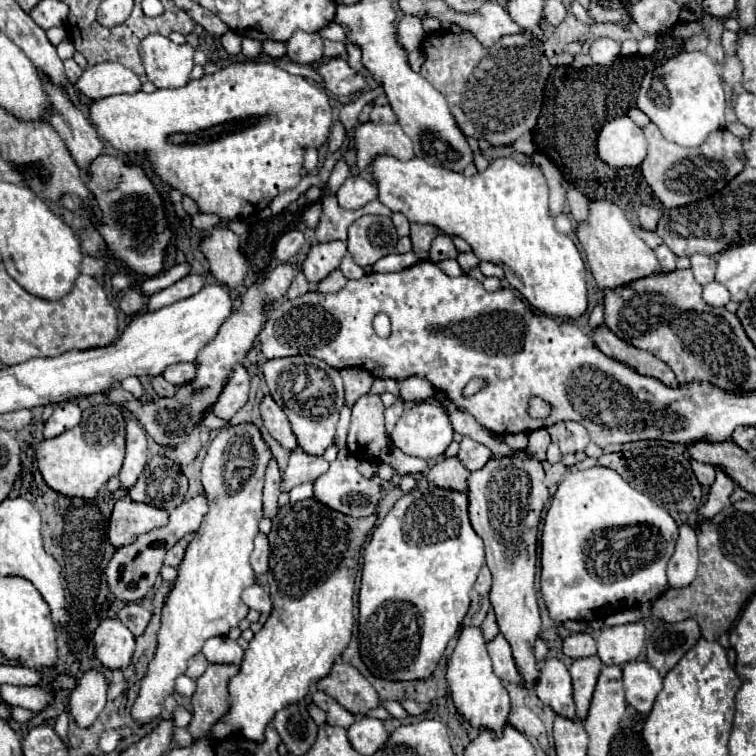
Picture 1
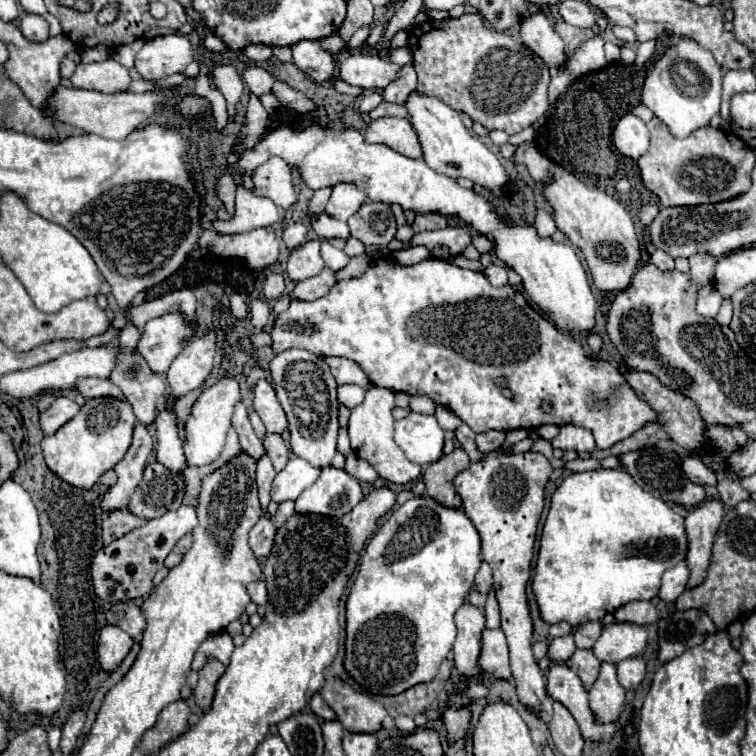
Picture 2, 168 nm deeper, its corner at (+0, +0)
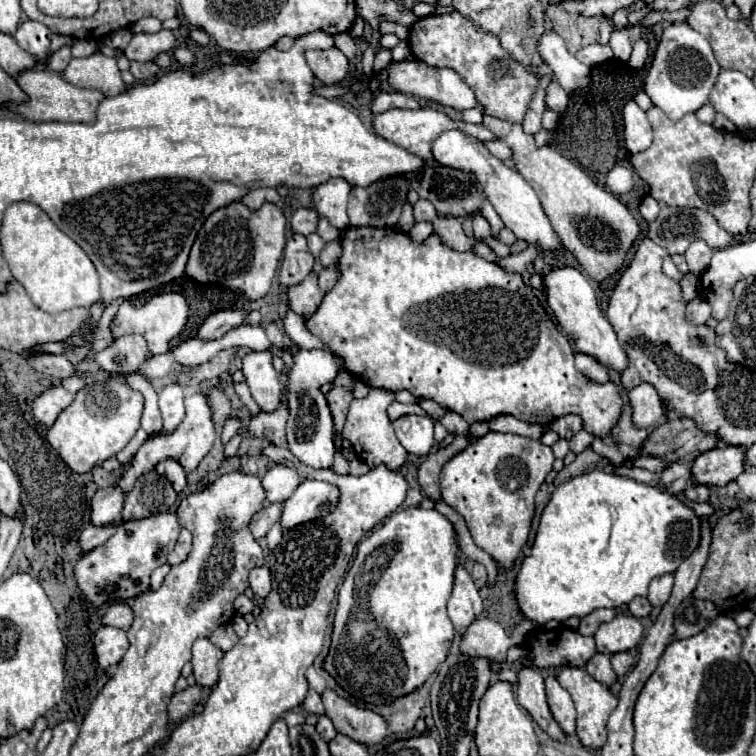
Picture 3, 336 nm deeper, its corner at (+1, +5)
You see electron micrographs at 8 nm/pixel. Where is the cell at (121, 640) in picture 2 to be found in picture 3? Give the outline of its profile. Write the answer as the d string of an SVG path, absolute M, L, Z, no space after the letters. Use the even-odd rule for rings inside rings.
M101 626L95 634L95 654L97 654L97 662L103 670L117 666L123 658L123 654L127 652L129 642L123 630L119 628L111 628L111 626Z

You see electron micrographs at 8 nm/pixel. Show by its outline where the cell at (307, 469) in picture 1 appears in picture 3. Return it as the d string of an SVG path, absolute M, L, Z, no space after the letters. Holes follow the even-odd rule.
M281 464L273 466L263 476L263 488L265 488L269 502L285 502L299 484L301 484L299 474L287 466L281 466Z

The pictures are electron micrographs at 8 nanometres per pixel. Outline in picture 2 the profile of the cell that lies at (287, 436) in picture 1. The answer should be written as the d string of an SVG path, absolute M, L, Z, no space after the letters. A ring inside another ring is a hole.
M260 379L254 387L254 411L260 415L268 433L282 435L288 429L286 413L278 403L272 385L266 379Z

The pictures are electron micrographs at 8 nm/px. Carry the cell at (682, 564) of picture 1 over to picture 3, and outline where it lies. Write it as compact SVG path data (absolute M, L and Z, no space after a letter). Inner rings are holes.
M665 574L665 576L655 578L651 582L649 594L647 594L647 600L651 602L651 606L663 606L671 596L671 588L673 588L673 574Z

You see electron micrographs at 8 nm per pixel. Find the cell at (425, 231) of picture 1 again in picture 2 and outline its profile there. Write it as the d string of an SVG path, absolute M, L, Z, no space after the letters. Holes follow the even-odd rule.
M428 213L428 215L416 215L414 223L412 223L412 231L414 233L422 233L422 231L436 231L436 229L444 229L448 225L448 219L436 213Z

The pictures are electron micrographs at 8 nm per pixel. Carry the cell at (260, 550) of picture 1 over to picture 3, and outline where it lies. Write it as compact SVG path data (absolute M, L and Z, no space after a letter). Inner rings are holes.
M269 504L267 508L259 510L251 520L253 536L263 538L279 518L281 518L281 504Z

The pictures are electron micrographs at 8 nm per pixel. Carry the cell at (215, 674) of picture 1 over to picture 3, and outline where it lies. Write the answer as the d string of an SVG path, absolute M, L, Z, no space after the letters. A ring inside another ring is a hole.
M209 638L195 640L191 664L193 664L193 674L197 678L197 684L203 684L207 688L217 684L221 658L223 658L223 652Z

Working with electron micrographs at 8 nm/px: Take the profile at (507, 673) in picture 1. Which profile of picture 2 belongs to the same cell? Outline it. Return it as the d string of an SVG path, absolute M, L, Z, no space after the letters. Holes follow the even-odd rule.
M484 629L482 633L482 653L480 667L492 679L512 679L508 645L502 629Z

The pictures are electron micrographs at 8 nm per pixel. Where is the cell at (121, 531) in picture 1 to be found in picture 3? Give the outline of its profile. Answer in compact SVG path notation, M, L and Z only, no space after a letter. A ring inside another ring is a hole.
M115 524L109 526L87 526L79 536L77 536L77 546L81 548L83 554L91 552L93 548L101 546L107 542L107 538L115 532Z

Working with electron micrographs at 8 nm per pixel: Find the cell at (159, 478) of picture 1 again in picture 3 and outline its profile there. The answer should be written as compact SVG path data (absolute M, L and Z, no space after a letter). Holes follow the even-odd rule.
M155 470L139 476L135 488L125 496L123 520L141 520L175 508L177 492Z

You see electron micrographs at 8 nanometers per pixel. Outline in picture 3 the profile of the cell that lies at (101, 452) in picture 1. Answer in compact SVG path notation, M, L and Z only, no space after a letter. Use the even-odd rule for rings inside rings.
M109 378L81 388L73 402L59 414L55 424L47 432L47 442L59 452L63 462L75 472L89 472L93 466L103 464L127 446L127 442L139 430L143 412L143 396L129 388L125 380Z

